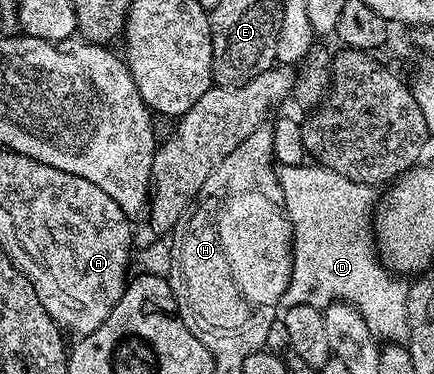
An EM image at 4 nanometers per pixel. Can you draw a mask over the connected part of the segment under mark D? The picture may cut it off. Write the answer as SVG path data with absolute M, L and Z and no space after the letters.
M304 162L299 165L280 165L277 181L283 190L285 212L293 231L293 265L287 290L281 299L285 308L291 306L315 306L324 309L329 304L350 304L359 310L363 322L378 341L404 345L409 338L407 298L409 284L400 275L389 271L377 254L375 243L375 209L379 204L374 185L351 182L335 170L327 170L322 164Z

